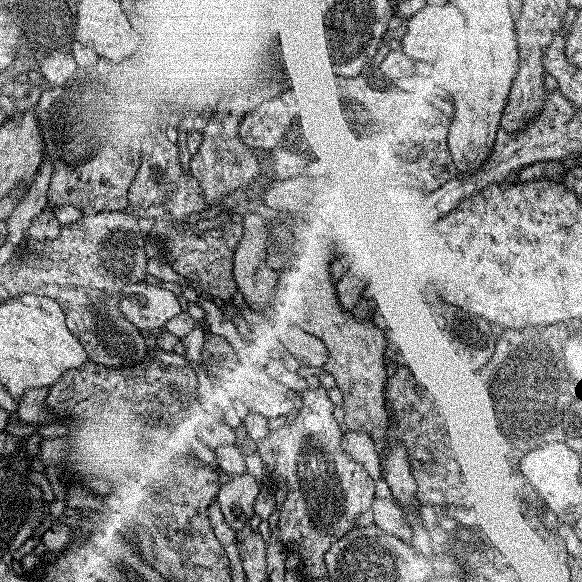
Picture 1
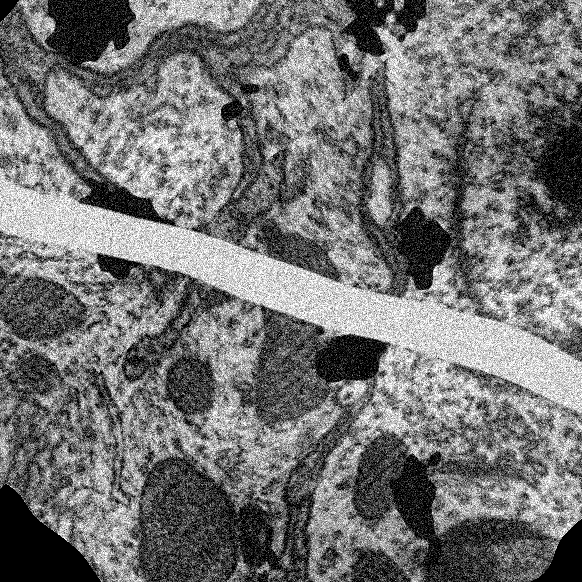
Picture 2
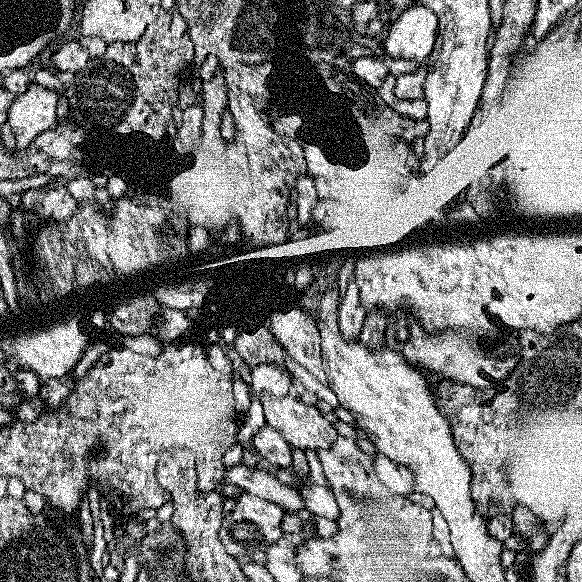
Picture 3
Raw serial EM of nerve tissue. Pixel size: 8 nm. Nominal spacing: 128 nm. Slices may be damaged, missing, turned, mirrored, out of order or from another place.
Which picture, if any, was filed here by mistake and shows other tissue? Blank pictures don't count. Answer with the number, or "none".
2

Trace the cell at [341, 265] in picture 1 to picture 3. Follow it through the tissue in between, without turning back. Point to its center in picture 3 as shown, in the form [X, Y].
[346, 275]

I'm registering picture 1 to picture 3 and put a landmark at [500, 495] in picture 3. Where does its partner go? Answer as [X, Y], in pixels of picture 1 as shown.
[457, 479]

